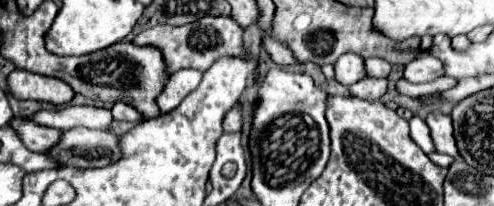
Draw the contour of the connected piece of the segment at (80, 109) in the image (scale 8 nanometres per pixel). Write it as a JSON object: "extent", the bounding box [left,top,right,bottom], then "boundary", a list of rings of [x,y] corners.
{"extent":[31,106,113,130],"boundary":[[[67,106],[67,108],[51,108],[51,110],[39,110],[31,116],[41,126],[51,128],[74,128],[84,126],[92,129],[108,130],[113,116],[107,108],[97,106]]]}

